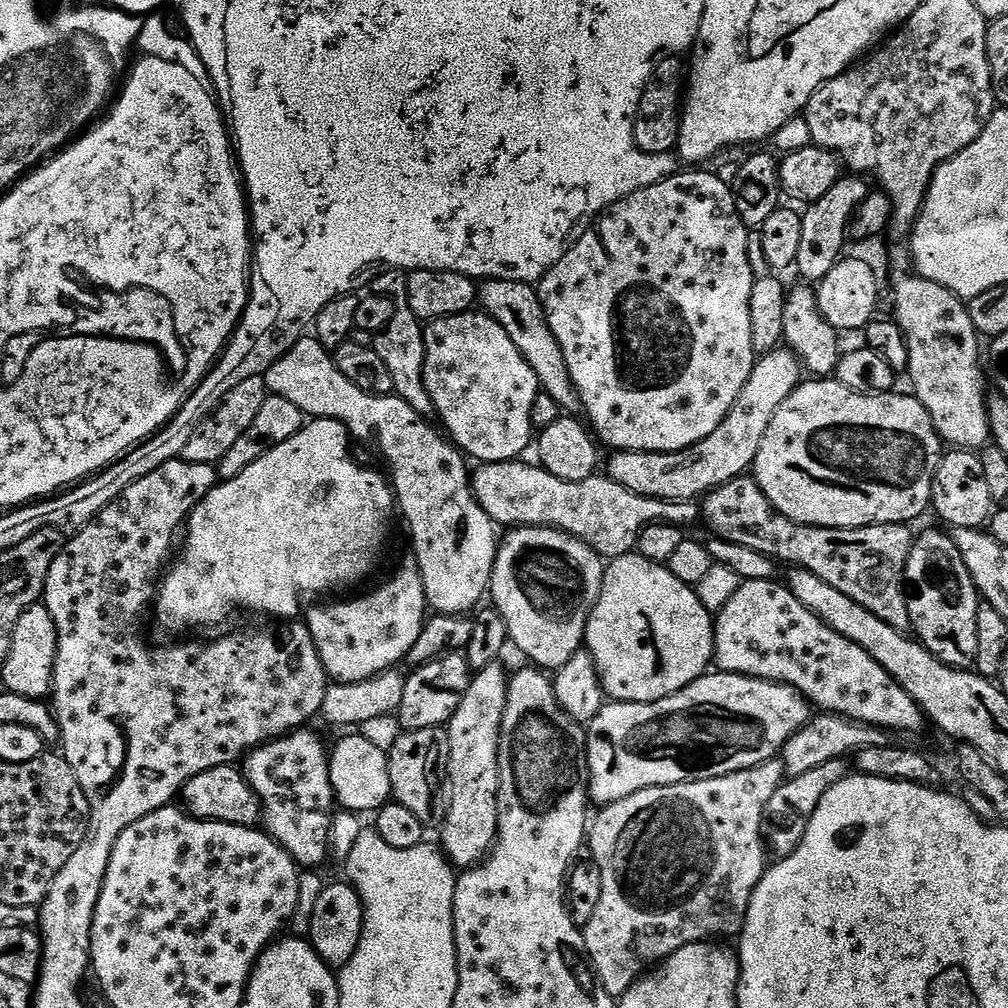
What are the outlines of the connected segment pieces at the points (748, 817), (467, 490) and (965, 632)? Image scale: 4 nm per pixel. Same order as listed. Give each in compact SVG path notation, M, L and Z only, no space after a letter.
M779 759L767 760L764 764L759 764L753 768L747 768L741 772L735 772L734 774L726 774L722 778L710 778L709 780L699 780L698 782L686 782L685 784L679 784L678 786L658 786L657 788L647 788L646 790L638 790L638 794L630 794L630 798L622 798L618 802L613 804L603 805L599 809L600 812L595 813L594 819L590 824L590 831L586 836L587 847L592 849L594 858L598 862L598 870L602 870L602 898L598 901L598 910L594 910L594 918L590 918L590 922L584 927L584 950L586 953L586 959L600 985L600 987L606 990L606 994L613 998L619 998L623 996L625 990L632 985L635 980L640 979L645 972L649 971L653 966L660 963L661 960L665 960L670 954L674 954L678 950L682 950L682 946L690 946L691 944L698 944L701 942L711 941L713 938L720 938L716 936L732 936L732 938L739 937L740 933L744 931L744 925L748 923L748 907L752 901L752 895L754 890L758 886L758 882L764 877L766 871L766 849L764 846L764 839L760 836L760 827L762 826L762 810L766 806L766 802L770 802L770 794L774 794L774 790L778 790L778 786L782 783L783 779L783 765Z
M305 334L298 342L294 342L294 346L290 346L290 350L278 358L278 362L268 367L263 377L271 395L288 399L304 412L305 417L336 420L356 442L376 440L385 462L392 467L390 487L394 493L394 504L399 515L401 512L408 523L408 532L412 535L411 555L420 572L429 609L442 616L462 616L479 609L482 604L480 599L483 596L485 599L490 592L492 571L496 565L498 525L492 521L490 514L486 514L486 510L482 510L482 506L478 506L476 495L472 492L469 465L464 465L466 457L451 439L428 424L430 422L419 416L400 396L377 396L346 378L346 374L338 370L329 349L322 347L312 334Z
M924 532L921 536L919 533L913 539L904 571L911 631L943 664L971 669L978 654L978 610L982 597L951 535L944 532Z

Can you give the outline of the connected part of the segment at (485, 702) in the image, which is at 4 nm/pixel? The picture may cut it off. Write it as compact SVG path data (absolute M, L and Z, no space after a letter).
M499 663L488 664L479 669L473 675L468 683L466 694L460 698L460 709L454 713L452 719L446 725L448 741L450 742L450 758L448 759L448 774L446 777L446 815L443 817L440 828L439 847L445 856L448 857L448 863L460 870L467 870L476 867L491 852L493 844L496 842L496 831L498 831L498 790L500 789L500 771L498 770L498 746L500 745L500 731L502 730L502 710L506 710L506 694L508 693L509 673L500 669Z

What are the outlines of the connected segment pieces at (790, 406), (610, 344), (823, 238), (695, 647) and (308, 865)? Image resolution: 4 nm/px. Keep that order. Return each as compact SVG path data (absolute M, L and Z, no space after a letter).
M808 378L805 379L778 406L778 414L770 421L766 435L762 437L762 446L758 446L758 458L754 465L754 479L756 485L766 494L766 498L782 515L790 518L796 524L813 524L819 528L865 528L871 524L906 524L911 525L925 511L929 511L932 503L932 483L936 467L940 465L942 455L942 441L940 435L934 430L934 422L930 414L926 414L926 406L918 402L915 395L899 396L899 391L855 392L842 386L834 378Z
M704 170L677 171L675 176L667 176L662 182L640 188L616 204L611 204L564 255L562 262L558 262L538 282L546 322L550 322L550 330L554 330L558 346L562 346L562 358L566 358L566 370L570 370L570 378L580 395L584 407L583 415L588 416L587 423L595 439L601 445L609 444L609 449L612 450L677 452L702 442L702 438L714 434L722 418L730 414L758 359L758 353L753 350L750 342L750 290L754 279L748 257L750 230L738 214L731 184L722 181L715 171L700 171Z
M855 174L841 175L840 181L830 186L827 194L822 194L813 204L807 205L802 212L802 243L798 246L798 258L794 265L800 271L799 279L804 282L819 282L834 270L834 266L842 259L840 252L844 248L844 239L850 236L852 215L870 191L869 181Z
M639 554L617 556L605 567L604 585L602 586L600 597L594 606L594 610L588 616L588 628L584 632L584 638L586 641L586 650L591 654L594 666L600 675L600 685L604 687L605 697L611 698L613 701L621 704L653 704L662 698L678 694L678 690L690 686L699 676L703 676L709 671L716 651L714 616L713 613L706 610L706 606L702 606L702 602L698 602L698 594L695 587L686 582L678 582L678 578L674 578L674 574L670 574L667 566L655 564L654 561L648 560L645 556Z
M308 731L290 732L253 748L243 761L242 771L260 799L263 831L279 842L301 869L316 870L330 856L337 802L330 782L329 751Z

